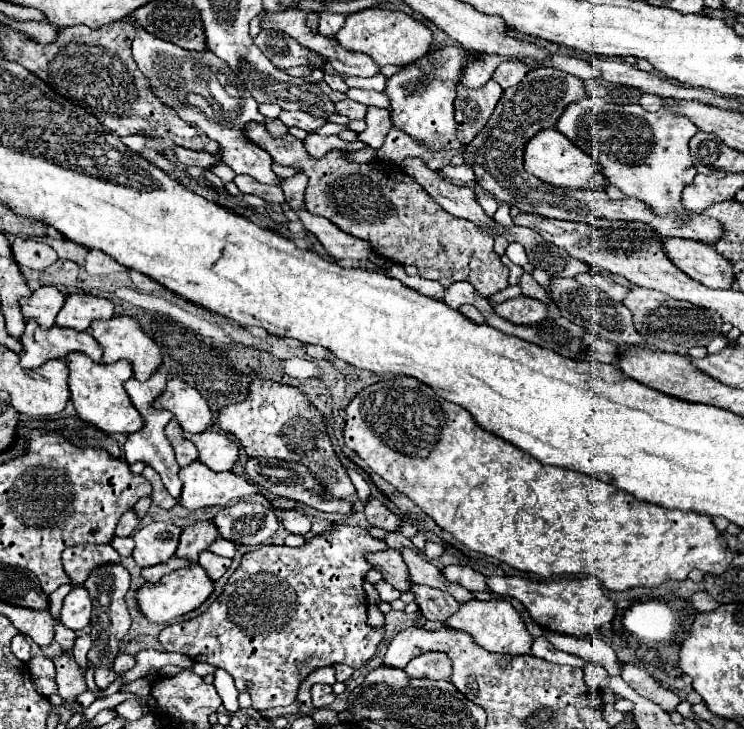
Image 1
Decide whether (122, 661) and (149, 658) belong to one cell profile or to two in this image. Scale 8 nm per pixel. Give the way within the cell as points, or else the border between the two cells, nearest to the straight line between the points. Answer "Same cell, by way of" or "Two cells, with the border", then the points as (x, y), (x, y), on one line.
Two cells, with the border (117, 676), (123, 675), (126, 671), (129, 671), (130, 669), (132, 669), (132, 667), (134, 667), (134, 665), (136, 664), (135, 657)

